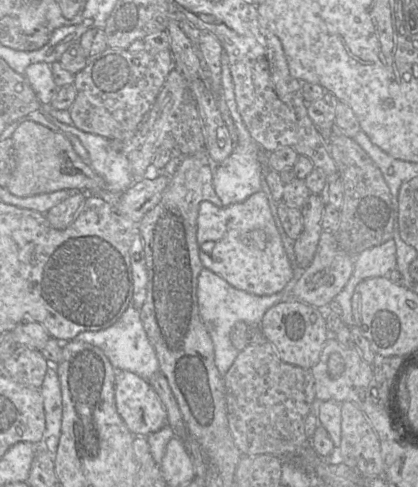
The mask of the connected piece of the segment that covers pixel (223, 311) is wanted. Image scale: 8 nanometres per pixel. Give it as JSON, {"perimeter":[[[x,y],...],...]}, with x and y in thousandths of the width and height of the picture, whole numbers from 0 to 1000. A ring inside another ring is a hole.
{"perimeter":[[[486,552],[474,569],[471,583],[471,624],[476,647],[505,692],[512,710],[512,741],[524,766],[536,772],[562,737],[572,721],[550,700],[550,682],[569,661],[593,667],[620,667],[632,645],[656,626],[696,612],[696,600],[708,577],[696,575],[687,589],[656,606],[615,608],[553,587],[543,577],[502,554]]]}

